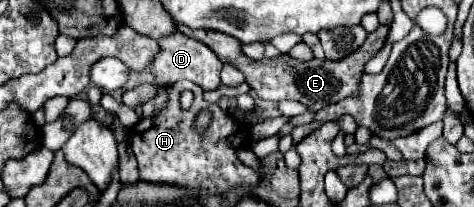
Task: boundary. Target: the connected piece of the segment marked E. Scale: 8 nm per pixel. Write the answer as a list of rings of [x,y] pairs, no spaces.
[[[174,22],[176,28],[190,36],[196,38],[200,42],[204,42],[206,46],[210,46],[216,56],[224,62],[230,64],[234,68],[238,68],[240,72],[246,74],[246,80],[250,84],[250,88],[258,94],[258,98],[270,100],[270,102],[280,102],[280,100],[298,100],[304,106],[308,106],[308,110],[316,112],[322,110],[328,104],[336,104],[348,96],[356,96],[360,94],[360,78],[364,74],[364,64],[378,54],[378,50],[384,46],[386,42],[386,34],[388,34],[388,26],[378,26],[378,30],[374,30],[372,34],[368,34],[366,42],[360,46],[360,50],[356,50],[354,54],[350,54],[344,60],[338,62],[330,62],[330,60],[310,60],[310,62],[298,62],[292,56],[280,56],[276,60],[252,60],[248,56],[242,54],[242,44],[236,42],[236,38],[230,38],[228,34],[220,34],[214,30],[192,30],[188,26],[180,26],[178,22]]]

